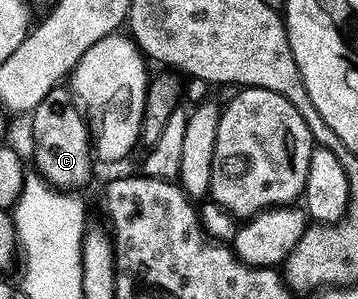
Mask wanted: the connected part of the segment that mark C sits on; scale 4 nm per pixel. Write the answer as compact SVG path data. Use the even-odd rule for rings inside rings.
M66 87L49 90L41 102L29 113L31 120L31 156L35 159L34 171L43 180L59 191L79 192L91 180L91 162L93 163L91 135L87 129L82 111L77 107L76 99Z

